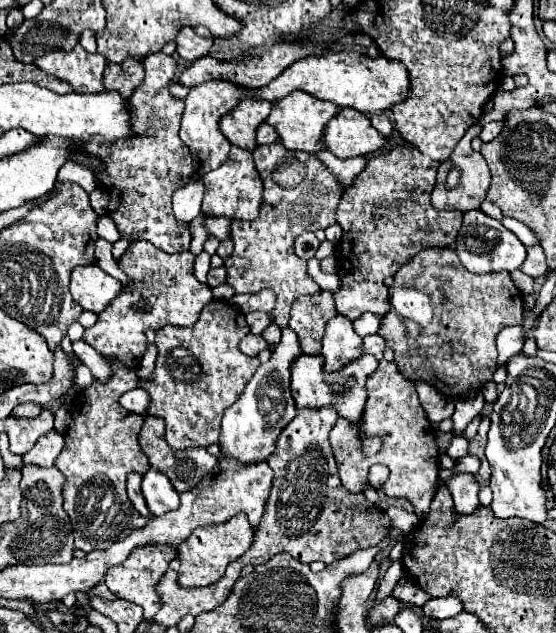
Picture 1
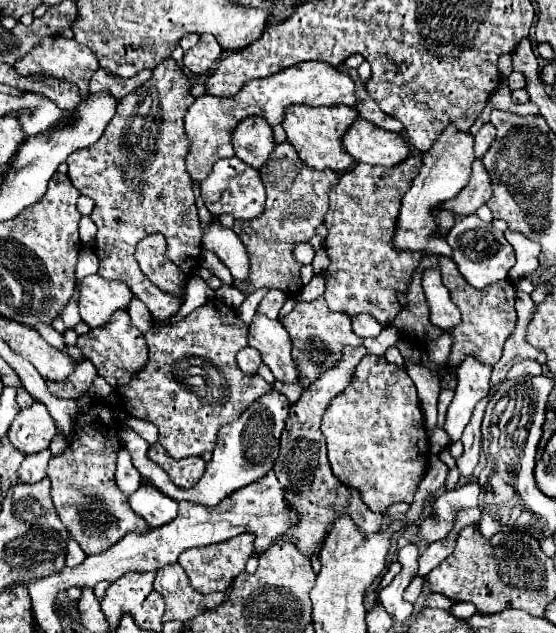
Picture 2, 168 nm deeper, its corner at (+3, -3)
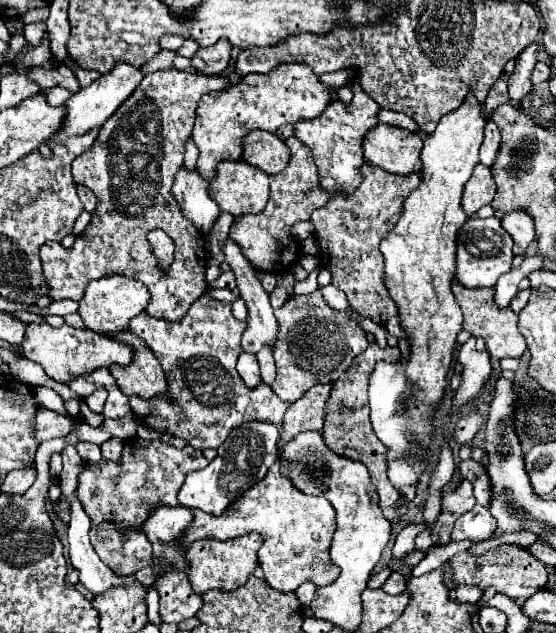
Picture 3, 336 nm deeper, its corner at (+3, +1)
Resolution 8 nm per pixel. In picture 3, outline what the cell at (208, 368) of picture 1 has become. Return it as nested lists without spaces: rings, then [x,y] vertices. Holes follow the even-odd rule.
[[[202,294],[198,300],[194,300],[186,316],[176,322],[158,320],[146,312],[136,316],[130,322],[130,332],[144,340],[162,364],[170,394],[168,400],[166,396],[152,400],[140,400],[138,396],[132,396],[130,406],[138,416],[136,420],[160,434],[184,438],[196,450],[218,448],[234,428],[250,420],[270,422],[280,430],[282,416],[290,404],[282,402],[266,384],[246,388],[236,372],[244,328],[246,324],[232,316],[228,302],[220,302],[208,294]]]

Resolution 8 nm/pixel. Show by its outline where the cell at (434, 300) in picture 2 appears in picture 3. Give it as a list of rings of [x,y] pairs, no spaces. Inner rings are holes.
[[[470,94],[470,96],[466,96],[466,100],[462,102],[460,108],[456,108],[454,112],[442,116],[438,128],[436,128],[432,134],[428,134],[428,138],[424,140],[424,148],[422,148],[422,154],[420,154],[422,164],[424,164],[424,168],[422,168],[422,172],[420,172],[422,182],[420,182],[420,186],[406,198],[402,216],[400,216],[400,220],[398,220],[398,224],[394,226],[394,230],[380,242],[380,252],[382,252],[382,256],[384,256],[384,284],[386,284],[386,288],[388,288],[390,298],[394,300],[394,304],[396,304],[396,308],[398,308],[400,326],[402,326],[402,330],[406,332],[406,338],[408,338],[408,344],[410,344],[410,358],[408,358],[406,364],[402,364],[402,362],[398,360],[398,362],[378,362],[378,364],[374,366],[374,370],[372,370],[372,374],[370,374],[370,388],[368,388],[368,392],[370,392],[370,420],[372,420],[372,428],[374,428],[376,436],[378,436],[378,440],[388,448],[388,456],[386,456],[386,462],[388,462],[388,478],[390,478],[390,482],[394,484],[394,488],[400,492],[400,496],[404,496],[408,502],[414,500],[414,492],[416,492],[418,480],[422,478],[422,472],[432,464],[432,462],[430,462],[430,460],[432,460],[432,450],[430,450],[430,446],[432,446],[432,436],[434,436],[434,414],[436,414],[436,410],[438,410],[438,406],[440,406],[440,400],[444,398],[446,376],[448,376],[450,362],[452,362],[452,354],[454,354],[454,348],[456,348],[456,336],[458,336],[458,332],[462,330],[462,310],[460,310],[460,306],[458,306],[458,302],[456,302],[456,298],[454,298],[454,294],[452,294],[452,280],[454,280],[454,272],[456,272],[456,238],[458,238],[458,232],[460,232],[462,224],[464,224],[466,218],[468,218],[466,212],[462,210],[462,204],[460,204],[460,200],[462,200],[462,188],[464,188],[464,184],[468,182],[468,176],[472,174],[474,166],[480,162],[480,160],[478,160],[478,148],[480,148],[480,144],[482,144],[482,140],[484,140],[486,116],[484,116],[482,112],[484,112],[484,104],[482,104],[480,100],[476,100],[474,94]]]

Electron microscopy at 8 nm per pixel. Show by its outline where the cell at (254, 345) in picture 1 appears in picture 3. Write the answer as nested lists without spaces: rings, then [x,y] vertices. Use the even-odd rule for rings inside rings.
[[[242,352],[240,358],[238,358],[238,372],[240,372],[240,378],[244,380],[246,386],[250,388],[256,388],[260,384],[260,368],[258,368],[258,360],[254,354],[248,354],[248,352]]]

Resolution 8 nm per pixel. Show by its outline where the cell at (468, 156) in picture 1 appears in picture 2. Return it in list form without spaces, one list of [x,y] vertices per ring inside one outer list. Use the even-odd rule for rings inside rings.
[[[474,160],[470,182],[460,190],[460,194],[456,198],[442,202],[440,208],[450,210],[456,216],[468,216],[468,214],[474,214],[482,204],[486,204],[490,194],[492,194],[492,190],[490,190],[488,172],[486,172],[482,160]]]

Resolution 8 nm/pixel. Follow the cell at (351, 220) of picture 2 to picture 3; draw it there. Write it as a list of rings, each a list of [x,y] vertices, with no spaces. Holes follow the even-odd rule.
[[[374,164],[362,166],[362,184],[350,196],[334,196],[326,202],[326,206],[312,212],[314,236],[320,246],[322,266],[332,272],[332,282],[340,288],[350,308],[364,318],[370,318],[376,324],[384,324],[390,316],[398,316],[396,304],[390,300],[388,290],[384,286],[384,270],[382,270],[382,254],[378,244],[388,236],[390,228],[394,228],[400,208],[406,196],[412,192],[412,180],[420,180],[418,174],[390,174]]]

